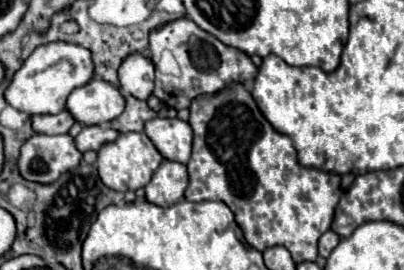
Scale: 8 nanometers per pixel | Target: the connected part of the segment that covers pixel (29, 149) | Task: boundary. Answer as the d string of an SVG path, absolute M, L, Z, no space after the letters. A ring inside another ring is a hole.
M32 135L20 147L18 171L26 181L50 185L62 173L78 167L82 153L66 135Z

